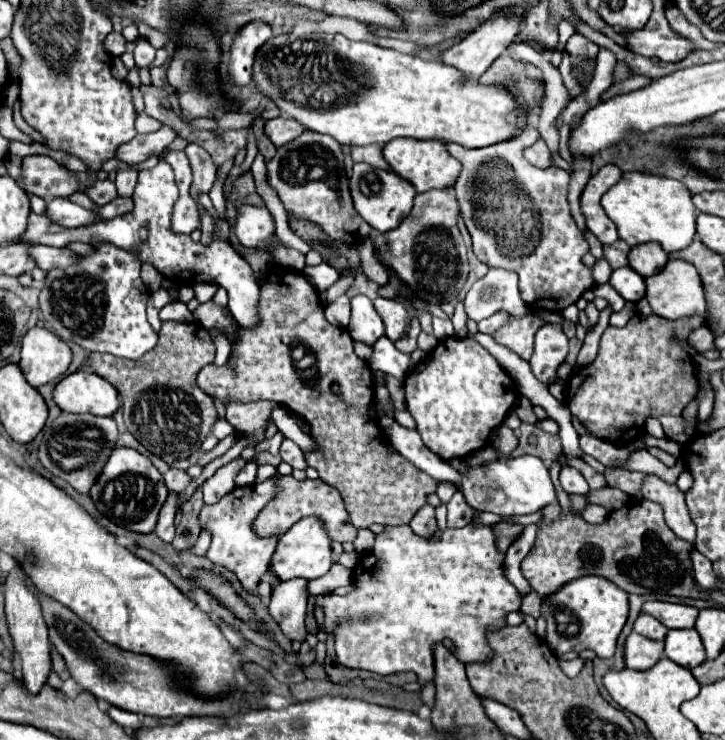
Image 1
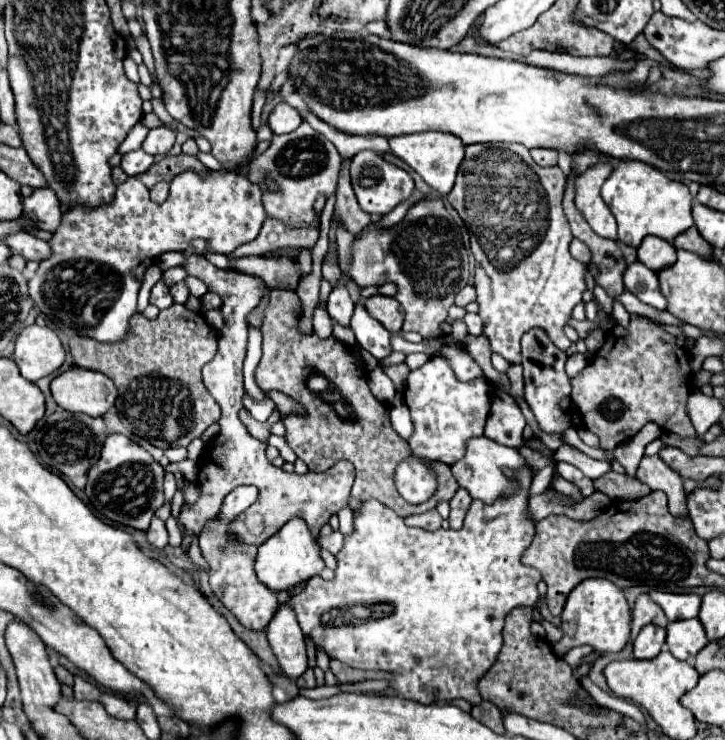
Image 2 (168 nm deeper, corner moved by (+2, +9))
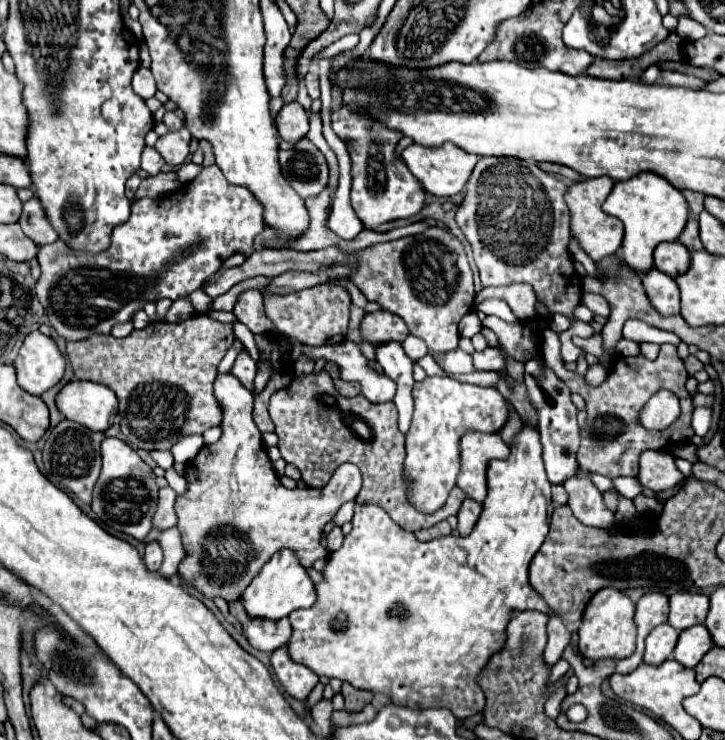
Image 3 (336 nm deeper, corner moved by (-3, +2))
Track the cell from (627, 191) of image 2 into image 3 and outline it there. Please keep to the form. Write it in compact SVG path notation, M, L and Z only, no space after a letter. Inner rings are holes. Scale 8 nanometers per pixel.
M651 171L635 175L627 181L617 181L603 203L603 211L623 221L625 237L621 245L621 255L623 261L637 273L643 273L647 271L647 267L653 267L653 249L661 241L677 241L689 219L689 205L683 193L671 187L667 179Z

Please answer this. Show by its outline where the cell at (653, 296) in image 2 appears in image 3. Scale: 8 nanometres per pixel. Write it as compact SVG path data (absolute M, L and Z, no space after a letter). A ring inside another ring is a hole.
M649 269L647 273L643 273L643 287L651 305L663 317L679 315L679 289L673 277L657 269Z

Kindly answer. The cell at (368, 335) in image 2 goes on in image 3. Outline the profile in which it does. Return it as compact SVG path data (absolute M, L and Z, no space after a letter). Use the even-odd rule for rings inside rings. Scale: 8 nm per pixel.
M387 341L375 345L375 359L383 367L385 375L389 375L397 383L397 395L393 403L397 405L399 411L399 431L405 435L411 425L411 415L413 415L413 361L405 355L401 343L397 341Z

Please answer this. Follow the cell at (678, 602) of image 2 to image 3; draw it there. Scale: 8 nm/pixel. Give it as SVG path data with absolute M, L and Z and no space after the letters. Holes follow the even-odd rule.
M675 593L669 597L669 625L677 631L703 623L709 609L709 597L701 593Z

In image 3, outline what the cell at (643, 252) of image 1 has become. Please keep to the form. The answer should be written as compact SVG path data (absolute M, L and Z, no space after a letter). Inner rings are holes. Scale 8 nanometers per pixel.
M679 241L659 243L653 257L655 257L655 267L671 277L677 277L689 269L689 253Z

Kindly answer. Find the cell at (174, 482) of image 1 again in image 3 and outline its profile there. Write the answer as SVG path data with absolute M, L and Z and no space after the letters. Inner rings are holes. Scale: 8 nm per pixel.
M163 487L159 491L159 503L157 503L157 513L155 513L155 519L153 519L153 527L169 529L169 527L177 525L175 499L177 499L177 493L171 487Z

